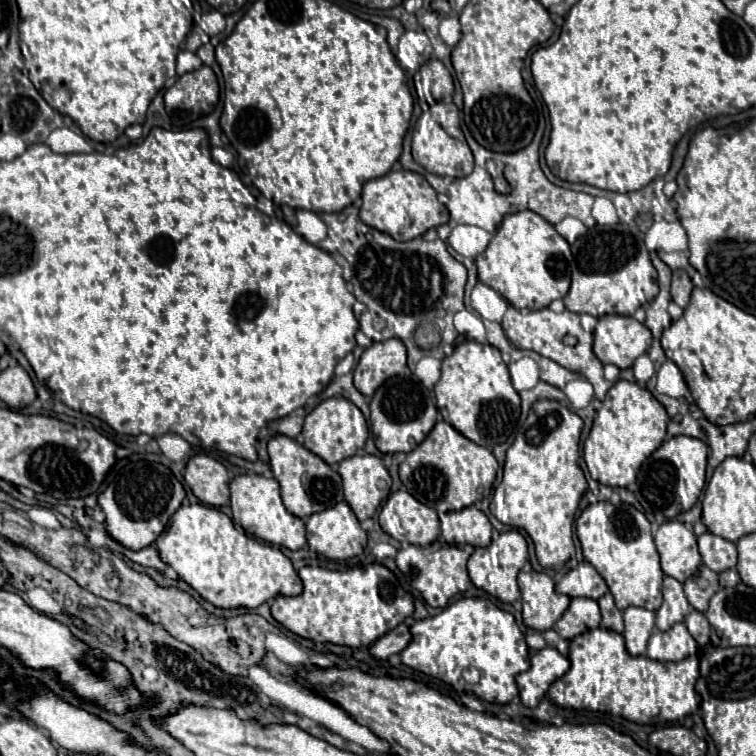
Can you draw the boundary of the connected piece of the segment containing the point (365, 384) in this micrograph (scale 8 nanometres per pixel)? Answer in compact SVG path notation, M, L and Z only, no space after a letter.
M389 338L385 342L375 342L363 352L353 372L353 382L363 396L371 398L387 378L401 374L405 368L407 350L403 342L397 338Z

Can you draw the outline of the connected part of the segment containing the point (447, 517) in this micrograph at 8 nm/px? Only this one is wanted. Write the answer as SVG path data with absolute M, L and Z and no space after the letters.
M463 508L459 512L438 513L441 525L440 540L447 544L471 544L483 548L491 544L491 522L475 508Z

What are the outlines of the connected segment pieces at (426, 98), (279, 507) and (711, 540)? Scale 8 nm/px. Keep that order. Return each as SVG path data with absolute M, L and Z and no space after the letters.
M429 60L414 76L417 101L423 112L445 96L453 94L453 78L445 65L439 61Z
M243 474L230 483L230 508L232 520L255 538L261 538L273 546L283 546L289 550L299 550L305 540L305 524L301 518L289 514L279 496L279 482L275 478L265 478L259 474Z
M705 532L699 536L699 552L701 552L703 564L713 572L723 572L723 570L735 568L737 564L735 544L711 532Z

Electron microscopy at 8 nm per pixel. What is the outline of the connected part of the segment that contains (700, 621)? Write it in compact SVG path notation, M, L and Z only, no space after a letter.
M693 610L693 612L685 618L685 626L687 626L689 634L695 638L695 642L697 642L699 646L705 646L705 644L709 642L709 632L711 632L711 628L709 628L709 622L705 620L705 616L703 616L701 612Z

